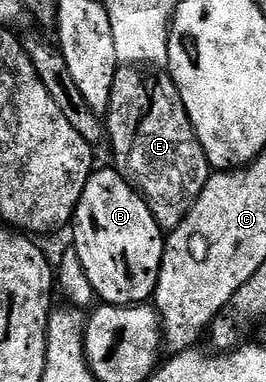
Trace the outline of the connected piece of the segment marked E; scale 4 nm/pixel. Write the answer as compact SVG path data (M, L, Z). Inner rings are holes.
M155 74L155 84L155 94L149 94L147 100L147 106L153 114L143 124L141 132L121 132L121 138L114 147L119 149L120 146L129 146L135 142L133 156L125 157L126 171L136 189L149 201L151 212L160 228L169 230L169 222L179 224L185 218L187 211L181 206L197 202L213 169L195 133L187 108L181 108L183 99L179 87L167 74Z

